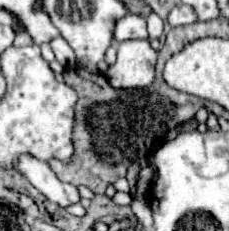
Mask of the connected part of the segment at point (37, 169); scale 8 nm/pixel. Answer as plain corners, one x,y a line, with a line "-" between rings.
23,155
17,163
17,169
23,177
29,179
29,183
35,189
39,189
49,201
57,203
59,207
69,207
81,201
77,187
65,181
59,181
59,177
51,171
49,163
41,163
39,159
33,159
31,155

